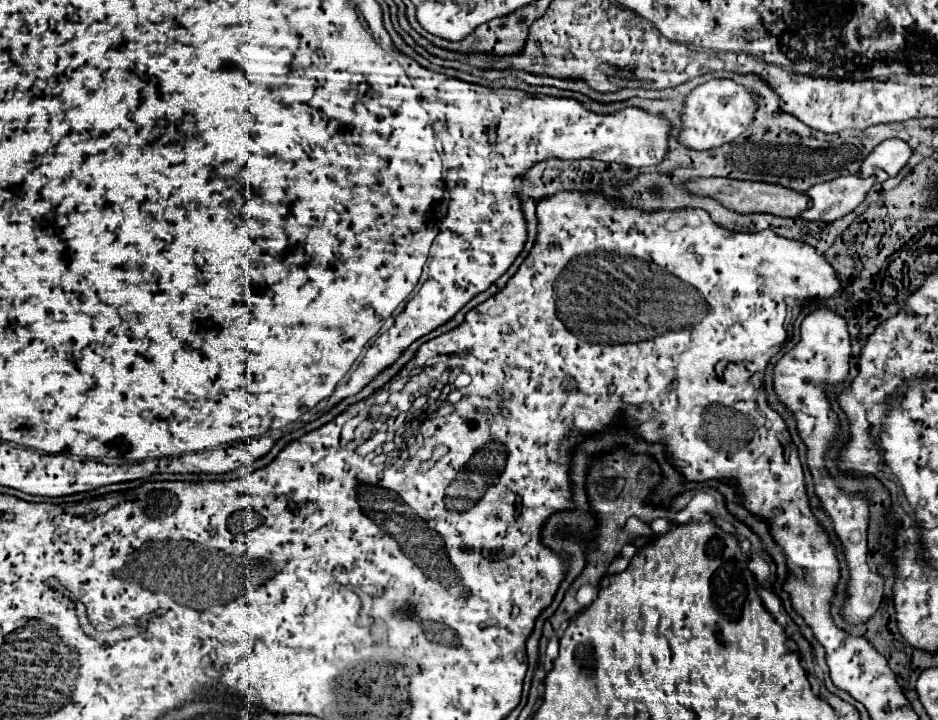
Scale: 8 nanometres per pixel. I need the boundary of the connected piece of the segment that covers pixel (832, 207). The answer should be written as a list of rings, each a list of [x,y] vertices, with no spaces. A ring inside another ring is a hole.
[[[845,175],[827,183],[819,183],[807,191],[813,207],[801,217],[809,221],[835,221],[855,211],[871,191],[877,179],[861,175]]]

